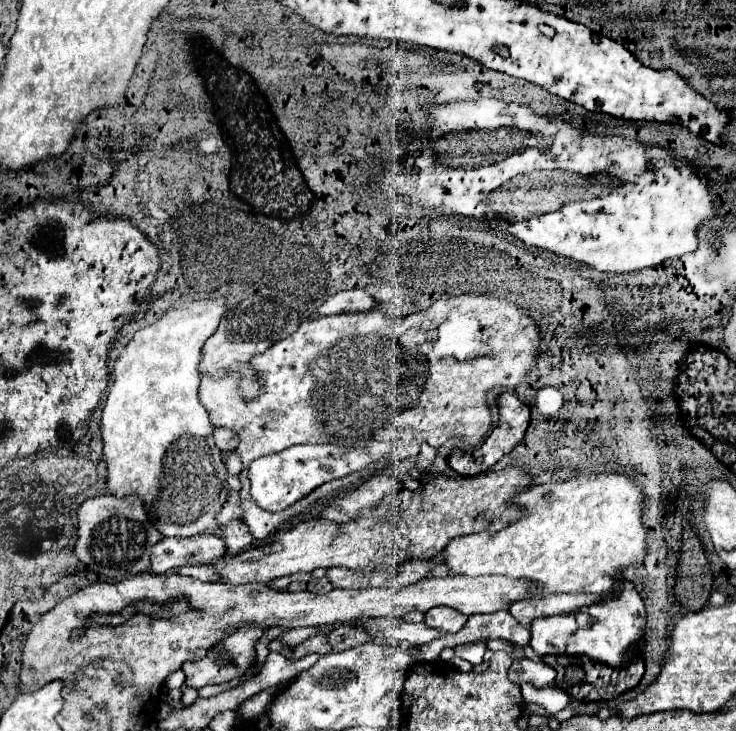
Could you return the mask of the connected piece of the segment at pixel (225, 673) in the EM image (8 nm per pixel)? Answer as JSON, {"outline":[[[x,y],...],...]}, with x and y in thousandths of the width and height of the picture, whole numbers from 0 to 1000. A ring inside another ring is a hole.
{"outline":[[[334,856],[329,862],[321,862],[313,873],[296,878],[291,886],[283,889],[280,900],[274,903],[264,903],[264,906],[250,906],[247,911],[247,919],[253,922],[253,938],[258,941],[274,941],[280,936],[304,936],[304,933],[313,933],[318,927],[326,927],[334,922],[337,911],[348,903],[348,876],[356,870],[356,862],[348,859],[348,856]]]}

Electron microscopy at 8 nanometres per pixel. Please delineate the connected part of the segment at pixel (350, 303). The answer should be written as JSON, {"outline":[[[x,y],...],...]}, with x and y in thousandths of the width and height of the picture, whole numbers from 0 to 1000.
{"outline":[[[467,397],[454,405],[448,405],[427,430],[421,430],[418,438],[427,438],[432,432],[448,432],[448,430],[465,430],[465,427],[497,427],[511,419],[511,410],[500,405],[495,397]]]}

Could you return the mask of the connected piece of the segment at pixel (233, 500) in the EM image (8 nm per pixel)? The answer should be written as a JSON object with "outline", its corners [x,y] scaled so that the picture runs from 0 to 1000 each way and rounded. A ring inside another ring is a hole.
{"outline":[[[313,673],[304,698],[296,703],[296,714],[299,714],[299,717],[310,717],[315,709],[329,709],[329,698],[326,698],[323,676],[321,676],[321,673]]]}

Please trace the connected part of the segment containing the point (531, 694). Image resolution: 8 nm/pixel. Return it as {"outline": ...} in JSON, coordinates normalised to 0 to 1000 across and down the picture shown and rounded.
{"outline":[[[707,936],[707,944],[715,960],[736,963],[745,977],[761,974],[774,960],[774,952],[766,944],[755,941],[753,936],[745,936],[739,941],[728,941],[726,936]]]}

